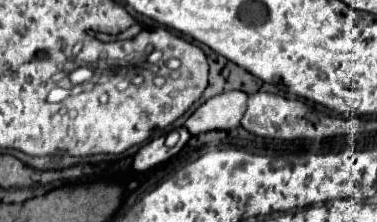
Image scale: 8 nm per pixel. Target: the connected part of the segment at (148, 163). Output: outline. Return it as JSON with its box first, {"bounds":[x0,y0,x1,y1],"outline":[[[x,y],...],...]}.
{"bounds":[132,127,190,173],"outline":[[[182,127],[178,133],[180,133],[180,141],[178,141],[172,149],[168,149],[168,147],[164,145],[164,137],[152,139],[150,143],[142,145],[140,151],[134,155],[132,169],[138,171],[138,173],[144,173],[144,171],[148,171],[148,169],[152,169],[152,167],[156,167],[156,165],[168,161],[170,157],[174,157],[174,155],[184,147],[184,143],[190,139],[190,135],[188,135],[188,131],[186,131],[184,127]]]}

